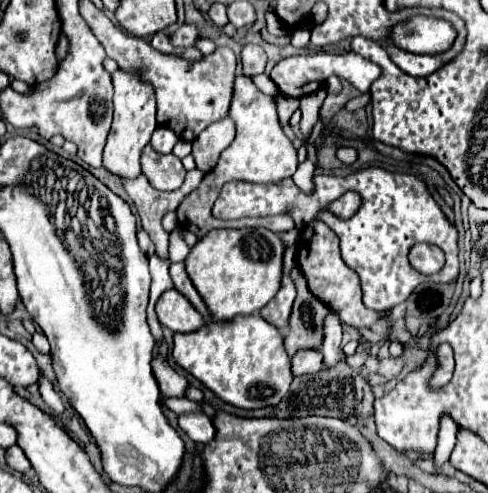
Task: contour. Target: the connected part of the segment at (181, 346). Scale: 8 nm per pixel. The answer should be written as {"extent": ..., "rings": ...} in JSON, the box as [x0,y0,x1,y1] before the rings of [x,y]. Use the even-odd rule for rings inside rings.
{"extent":[172,316,292,410],"rings":[[[236,316],[230,322],[206,322],[200,330],[174,334],[172,356],[226,404],[244,410],[276,406],[292,382],[284,336],[260,316]]]}

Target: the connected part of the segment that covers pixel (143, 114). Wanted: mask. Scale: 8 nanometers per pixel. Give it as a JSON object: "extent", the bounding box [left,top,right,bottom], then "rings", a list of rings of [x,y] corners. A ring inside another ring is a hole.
{"extent":[104,72,156,178],"rings":[[[114,72],[112,74],[114,94],[112,130],[104,148],[104,168],[120,178],[138,178],[142,148],[150,142],[152,132],[156,130],[156,98],[152,86],[144,84],[136,72]]]}

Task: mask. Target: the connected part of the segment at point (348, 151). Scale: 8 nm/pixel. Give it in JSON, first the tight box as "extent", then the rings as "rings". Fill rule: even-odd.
{"extent":[336,146,358,165],"rings":[[[342,146],[342,148],[338,148],[336,156],[338,156],[340,162],[344,162],[346,165],[352,165],[352,162],[356,162],[356,158],[358,158],[358,152],[354,148],[350,148],[350,146]]]}

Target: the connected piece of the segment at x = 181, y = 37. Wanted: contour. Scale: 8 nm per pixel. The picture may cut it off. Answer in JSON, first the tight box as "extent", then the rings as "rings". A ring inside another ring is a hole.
{"extent":[170,24,200,46],"rings":[[[184,24],[184,26],[180,26],[170,38],[172,38],[172,42],[174,42],[176,46],[194,46],[194,42],[196,42],[198,36],[200,36],[200,34],[198,34],[196,26]]]}

